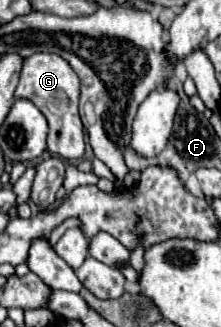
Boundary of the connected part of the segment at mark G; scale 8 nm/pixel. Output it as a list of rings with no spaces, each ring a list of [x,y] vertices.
[[[32,54],[24,60],[24,68],[20,72],[20,82],[16,88],[16,98],[26,98],[36,104],[36,108],[48,120],[48,150],[52,154],[60,154],[62,158],[78,160],[85,152],[84,128],[78,116],[78,96],[80,96],[80,80],[68,62],[58,54]]]

